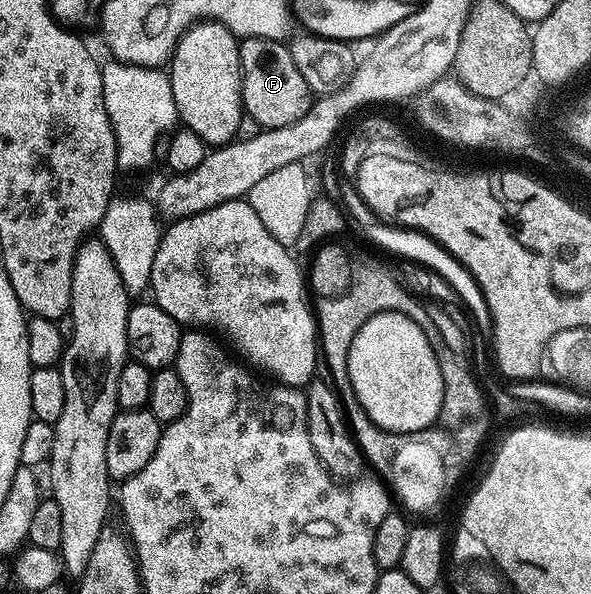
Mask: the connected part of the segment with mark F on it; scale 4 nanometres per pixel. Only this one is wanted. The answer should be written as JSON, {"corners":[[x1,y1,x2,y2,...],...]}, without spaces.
{"corners":[[264,37,243,38,238,52,242,58,242,106,245,114,255,118,262,129,292,125,292,121,311,114,310,86,300,77,300,69,296,69,296,61,292,61,285,42]]}

